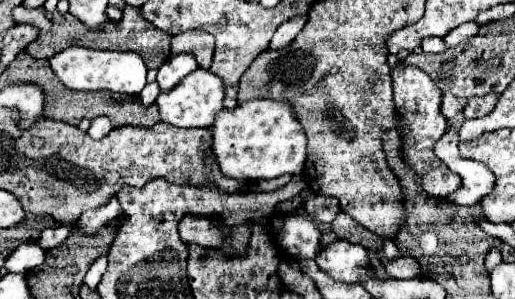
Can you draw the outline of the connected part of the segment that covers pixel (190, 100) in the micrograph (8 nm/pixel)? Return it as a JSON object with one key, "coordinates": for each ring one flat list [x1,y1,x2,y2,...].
{"coordinates":[[205,71,205,77,191,77,181,83,181,95,185,103,181,103,179,119,171,119,171,125,175,127,211,127,215,113,223,107,223,83,217,75]]}

